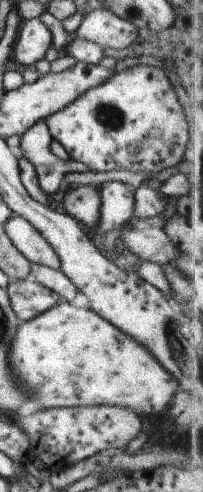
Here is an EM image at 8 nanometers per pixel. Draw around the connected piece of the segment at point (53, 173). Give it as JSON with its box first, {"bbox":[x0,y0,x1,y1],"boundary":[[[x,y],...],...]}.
{"bbox":[19,120,86,196],"boundary":[[[44,120],[34,122],[19,139],[19,154],[34,167],[38,186],[47,196],[60,188],[60,182],[70,172],[84,172],[86,165],[78,161],[60,160],[50,152],[50,135]]]}

